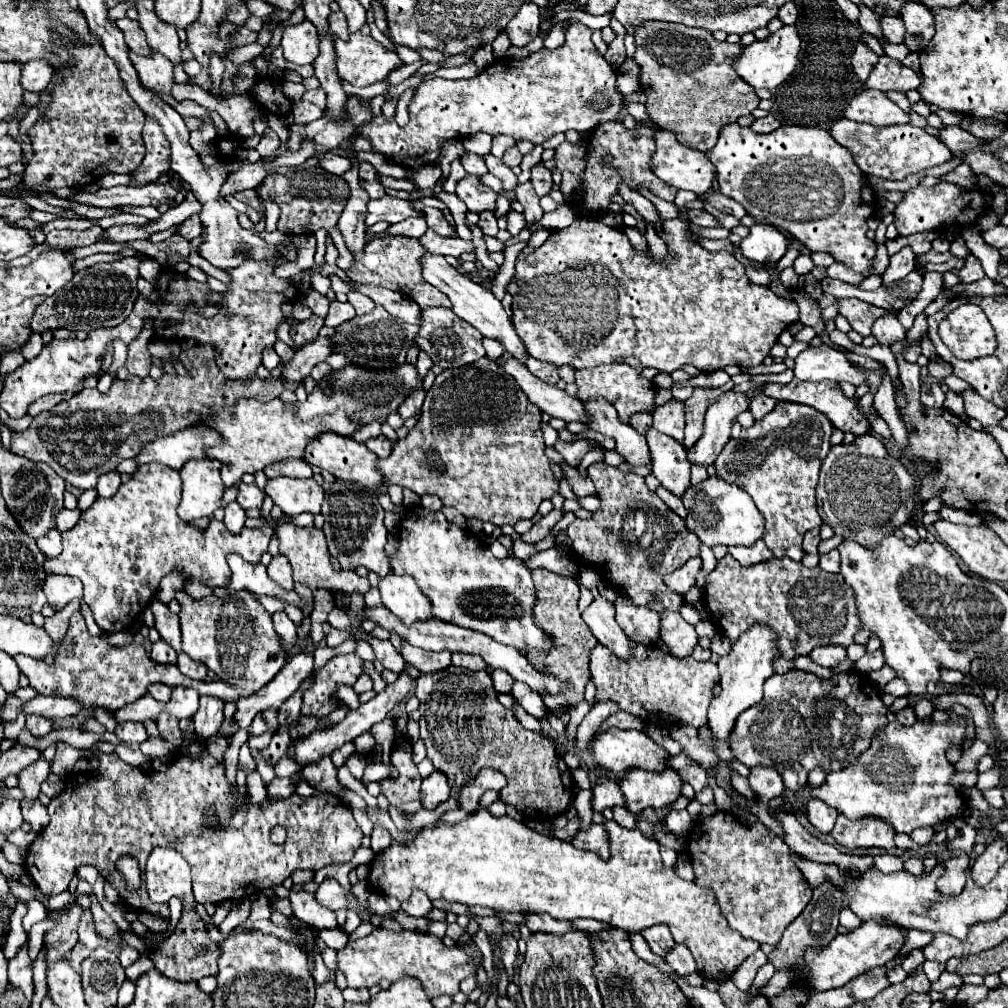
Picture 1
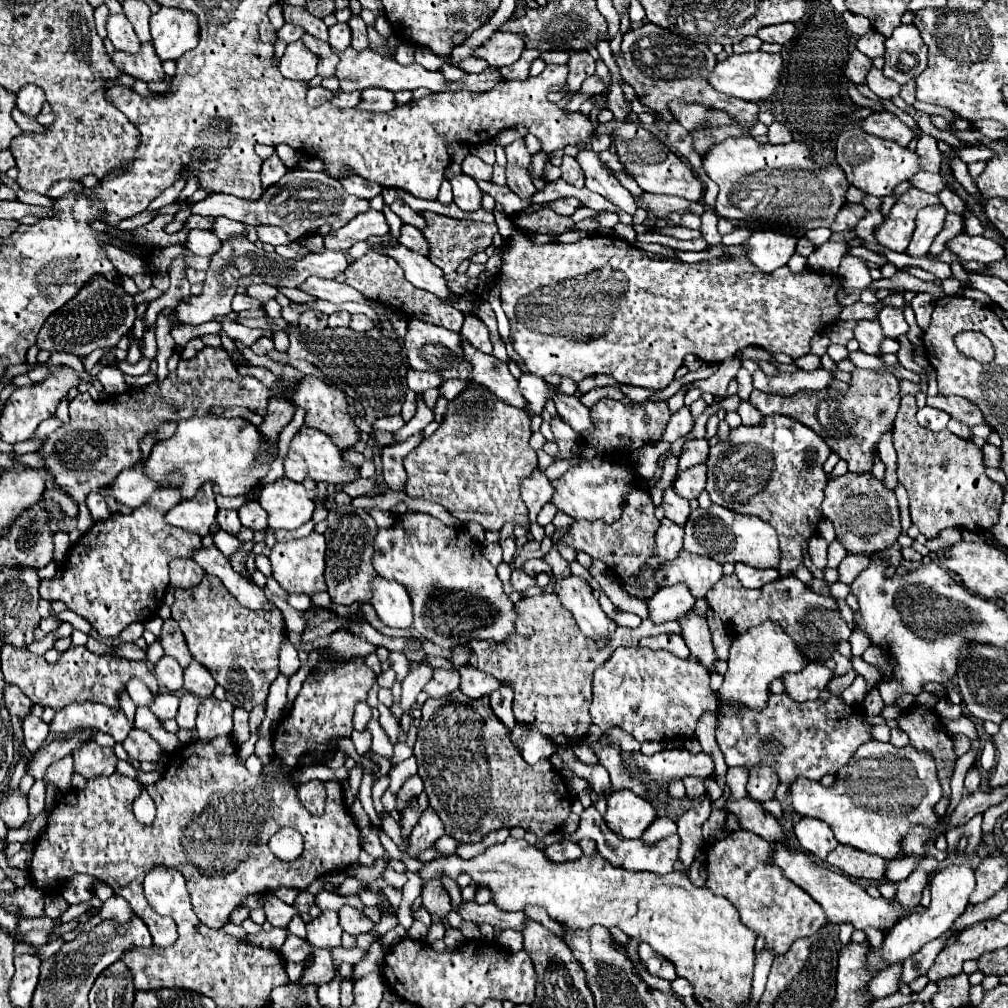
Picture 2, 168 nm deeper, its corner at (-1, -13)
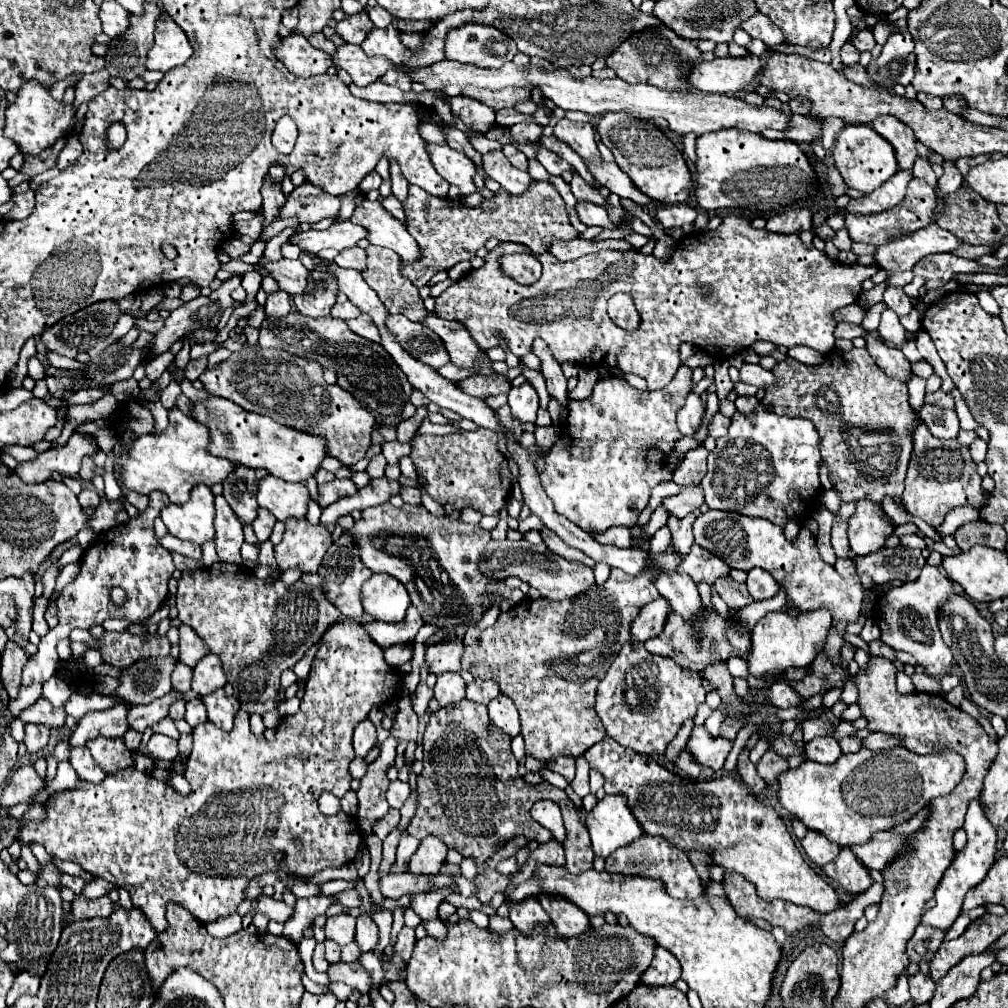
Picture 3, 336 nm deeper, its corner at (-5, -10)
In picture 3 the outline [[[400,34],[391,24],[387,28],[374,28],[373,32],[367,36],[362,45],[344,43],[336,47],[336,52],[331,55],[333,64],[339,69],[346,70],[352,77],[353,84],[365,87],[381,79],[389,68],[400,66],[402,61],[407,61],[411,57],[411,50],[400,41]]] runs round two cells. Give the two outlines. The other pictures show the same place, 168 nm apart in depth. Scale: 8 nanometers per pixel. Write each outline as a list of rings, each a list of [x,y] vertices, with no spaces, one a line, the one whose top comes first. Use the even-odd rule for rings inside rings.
[[[392,23],[384,29],[375,27],[362,42],[361,48],[367,56],[382,56],[399,67],[402,61],[411,57],[411,50],[402,44],[400,34]]]
[[[344,43],[336,47],[336,52],[331,55],[333,64],[339,69],[346,70],[352,77],[353,84],[365,87],[381,79],[394,64],[382,56],[367,56],[361,45]]]

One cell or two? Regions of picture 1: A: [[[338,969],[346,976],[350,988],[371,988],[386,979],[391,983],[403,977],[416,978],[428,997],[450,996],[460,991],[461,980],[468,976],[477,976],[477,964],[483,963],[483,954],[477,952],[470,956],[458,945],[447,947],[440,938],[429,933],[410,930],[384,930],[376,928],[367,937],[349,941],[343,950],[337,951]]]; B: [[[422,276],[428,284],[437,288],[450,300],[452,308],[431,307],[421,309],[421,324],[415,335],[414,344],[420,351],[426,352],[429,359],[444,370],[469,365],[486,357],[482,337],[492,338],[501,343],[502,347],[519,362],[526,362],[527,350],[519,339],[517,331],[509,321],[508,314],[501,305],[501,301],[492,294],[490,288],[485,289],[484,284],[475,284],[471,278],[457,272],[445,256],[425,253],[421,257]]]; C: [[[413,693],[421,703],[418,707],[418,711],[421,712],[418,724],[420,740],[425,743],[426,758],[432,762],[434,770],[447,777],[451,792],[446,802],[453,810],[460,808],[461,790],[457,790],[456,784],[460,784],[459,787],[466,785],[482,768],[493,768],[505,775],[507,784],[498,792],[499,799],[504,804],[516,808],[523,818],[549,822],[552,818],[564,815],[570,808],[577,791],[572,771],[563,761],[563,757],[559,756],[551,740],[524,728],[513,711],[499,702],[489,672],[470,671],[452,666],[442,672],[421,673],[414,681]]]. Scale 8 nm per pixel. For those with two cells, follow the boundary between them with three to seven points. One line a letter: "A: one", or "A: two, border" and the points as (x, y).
A: one
B: two, border (452, 308), (459, 317), (472, 325), (482, 336)
C: one

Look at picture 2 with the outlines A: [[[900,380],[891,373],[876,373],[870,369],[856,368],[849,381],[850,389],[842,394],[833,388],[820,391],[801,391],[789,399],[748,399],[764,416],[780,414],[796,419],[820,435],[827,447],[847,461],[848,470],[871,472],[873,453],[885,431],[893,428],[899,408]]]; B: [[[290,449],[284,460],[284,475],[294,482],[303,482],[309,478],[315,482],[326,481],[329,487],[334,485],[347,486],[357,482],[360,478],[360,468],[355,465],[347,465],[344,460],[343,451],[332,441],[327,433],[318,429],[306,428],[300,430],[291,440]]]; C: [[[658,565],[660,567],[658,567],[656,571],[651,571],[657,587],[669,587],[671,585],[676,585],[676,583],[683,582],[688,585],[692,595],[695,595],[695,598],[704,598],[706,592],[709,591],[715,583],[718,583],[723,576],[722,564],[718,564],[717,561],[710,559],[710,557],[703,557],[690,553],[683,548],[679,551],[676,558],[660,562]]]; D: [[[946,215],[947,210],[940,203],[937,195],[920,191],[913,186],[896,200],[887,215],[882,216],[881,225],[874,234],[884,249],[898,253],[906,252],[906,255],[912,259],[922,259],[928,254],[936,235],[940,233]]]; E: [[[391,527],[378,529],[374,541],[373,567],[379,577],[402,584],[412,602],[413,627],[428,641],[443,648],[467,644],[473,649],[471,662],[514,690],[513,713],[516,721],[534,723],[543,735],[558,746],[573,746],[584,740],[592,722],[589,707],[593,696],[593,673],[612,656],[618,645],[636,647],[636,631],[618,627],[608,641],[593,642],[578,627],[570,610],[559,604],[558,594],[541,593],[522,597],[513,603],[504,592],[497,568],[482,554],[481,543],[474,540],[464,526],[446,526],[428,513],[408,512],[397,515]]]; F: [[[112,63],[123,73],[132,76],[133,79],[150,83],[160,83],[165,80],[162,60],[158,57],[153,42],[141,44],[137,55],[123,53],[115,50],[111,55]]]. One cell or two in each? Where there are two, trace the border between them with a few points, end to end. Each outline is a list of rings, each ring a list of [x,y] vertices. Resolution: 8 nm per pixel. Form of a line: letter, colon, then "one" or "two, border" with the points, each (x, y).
A: one
B: one
C: one
D: two, border (940, 204), (924, 206), (916, 214), (914, 229), (905, 251)
E: two, border (515, 603), (515, 632), (503, 643), (496, 644), (483, 639), (470, 640), (466, 643)
F: one

